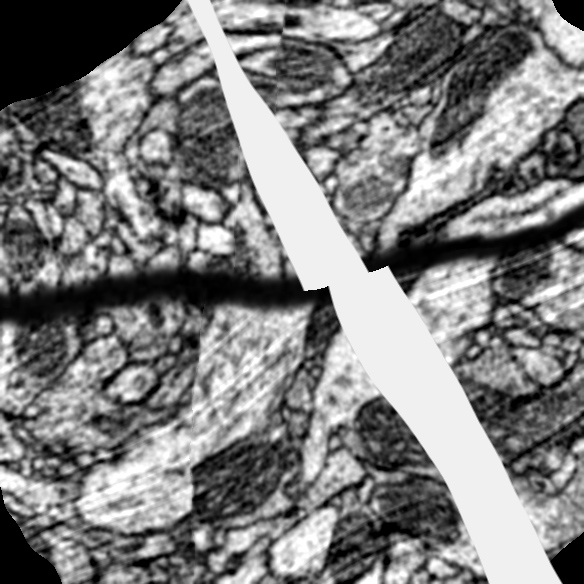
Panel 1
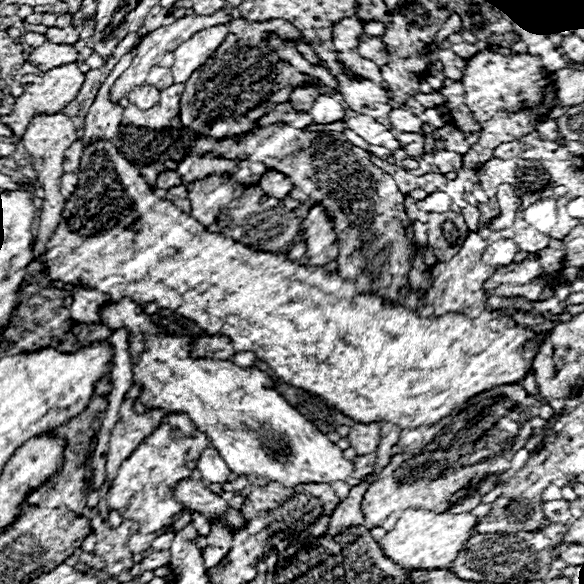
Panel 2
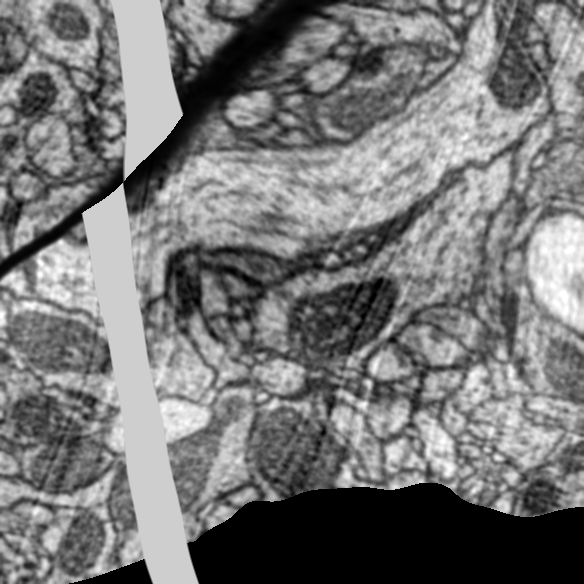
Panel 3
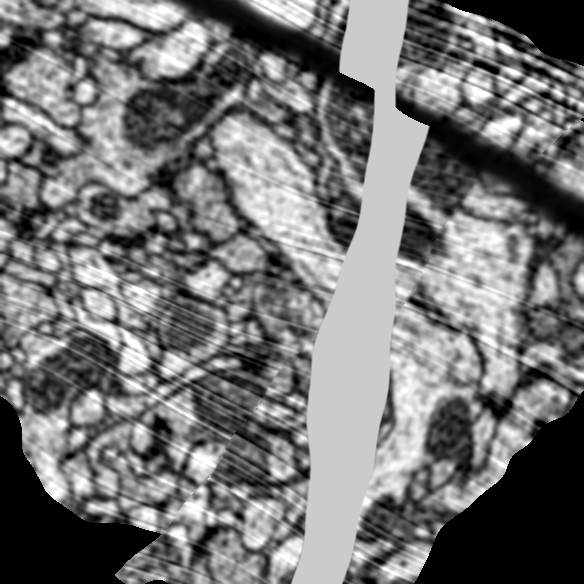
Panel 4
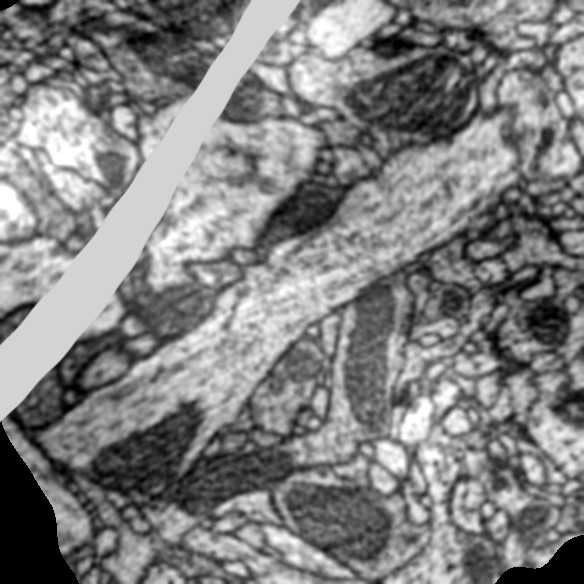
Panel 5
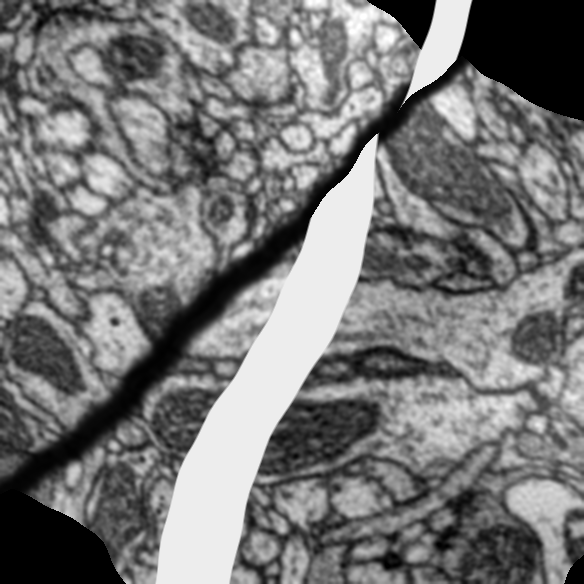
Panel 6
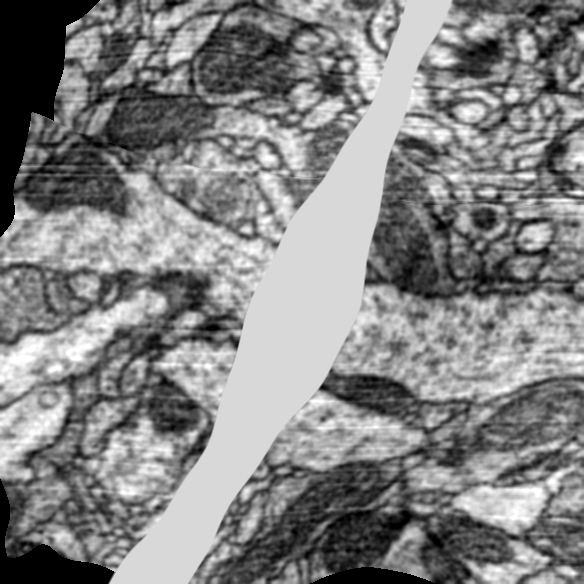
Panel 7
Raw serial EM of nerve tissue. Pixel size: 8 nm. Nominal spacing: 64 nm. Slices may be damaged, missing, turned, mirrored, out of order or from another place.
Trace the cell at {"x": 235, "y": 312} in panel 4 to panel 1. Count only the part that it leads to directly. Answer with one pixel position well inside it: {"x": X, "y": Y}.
{"x": 321, "y": 159}

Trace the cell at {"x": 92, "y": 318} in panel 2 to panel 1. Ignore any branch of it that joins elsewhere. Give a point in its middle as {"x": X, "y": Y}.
{"x": 532, "y": 169}

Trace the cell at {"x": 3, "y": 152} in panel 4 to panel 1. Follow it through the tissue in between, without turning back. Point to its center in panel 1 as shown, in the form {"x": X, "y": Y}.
{"x": 138, "y": 382}

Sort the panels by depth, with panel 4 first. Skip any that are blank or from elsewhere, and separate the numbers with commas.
4, 6, 3, 2, 5, 7, 1

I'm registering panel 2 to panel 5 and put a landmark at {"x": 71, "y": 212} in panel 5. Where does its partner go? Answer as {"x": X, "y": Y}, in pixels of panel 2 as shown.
{"x": 112, "y": 417}

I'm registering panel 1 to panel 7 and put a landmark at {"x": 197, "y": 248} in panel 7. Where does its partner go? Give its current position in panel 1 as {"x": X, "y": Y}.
{"x": 418, "y": 214}

